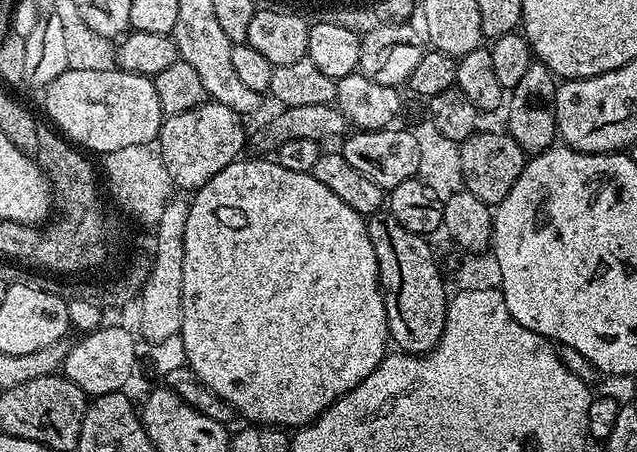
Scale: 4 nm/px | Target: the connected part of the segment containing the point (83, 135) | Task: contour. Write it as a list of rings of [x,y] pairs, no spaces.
[[[117,66],[110,70],[76,70],[68,67],[66,72],[45,87],[44,95],[46,95],[46,112],[51,116],[49,119],[53,127],[79,149],[90,154],[95,154],[94,152],[105,154],[120,150],[124,146],[152,142],[157,140],[158,132],[162,128],[164,113],[153,79],[124,72]]]

